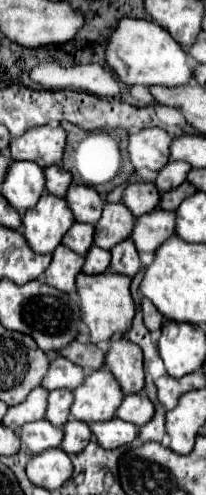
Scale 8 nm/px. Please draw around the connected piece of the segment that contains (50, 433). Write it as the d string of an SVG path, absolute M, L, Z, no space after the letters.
M47 420L25 424L19 432L23 444L27 444L35 454L45 452L49 448L57 448L63 442L63 428L55 428Z

